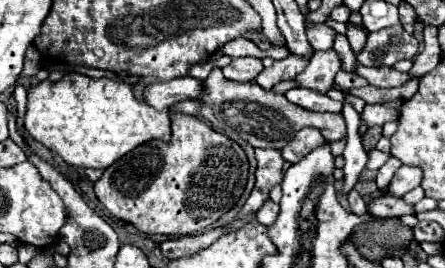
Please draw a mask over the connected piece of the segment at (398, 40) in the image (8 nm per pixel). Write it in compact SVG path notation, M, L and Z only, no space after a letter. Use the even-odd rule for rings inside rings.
M402 24L370 32L358 62L364 66L394 66L398 60L414 58L418 54L418 40L408 34Z

